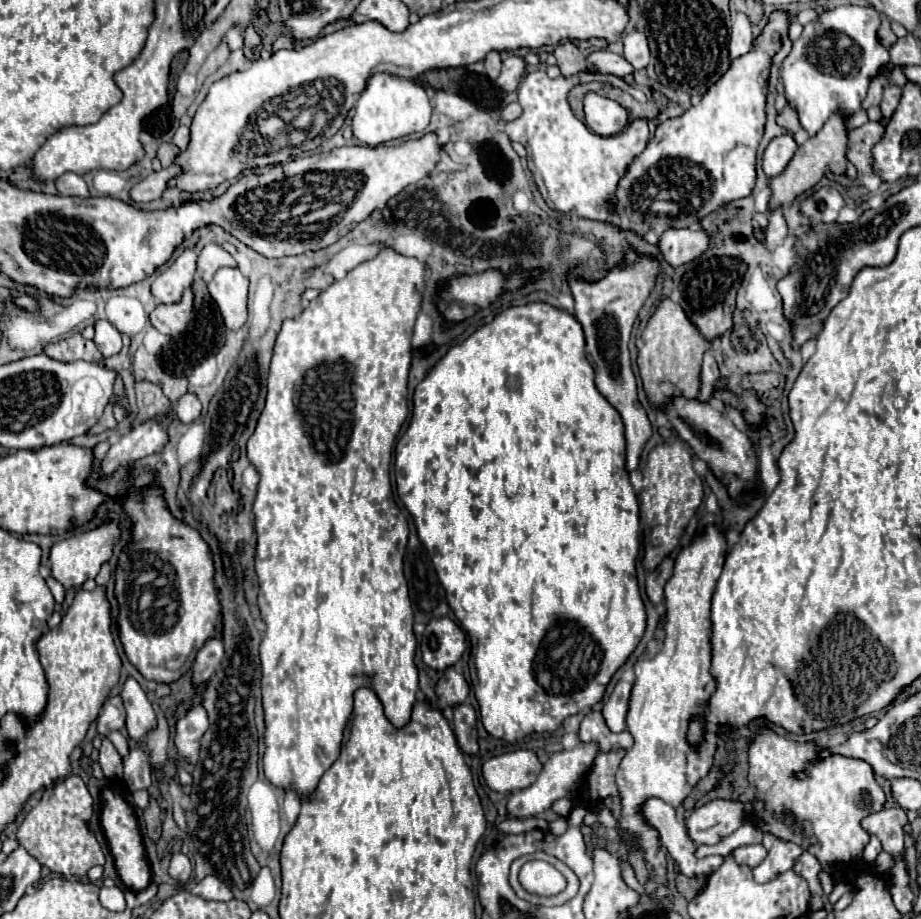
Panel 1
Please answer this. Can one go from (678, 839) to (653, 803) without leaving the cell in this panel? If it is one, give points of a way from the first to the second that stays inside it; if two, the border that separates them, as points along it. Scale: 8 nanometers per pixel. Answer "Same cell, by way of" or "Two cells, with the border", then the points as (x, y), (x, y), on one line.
Same cell, by way of (663, 822)

